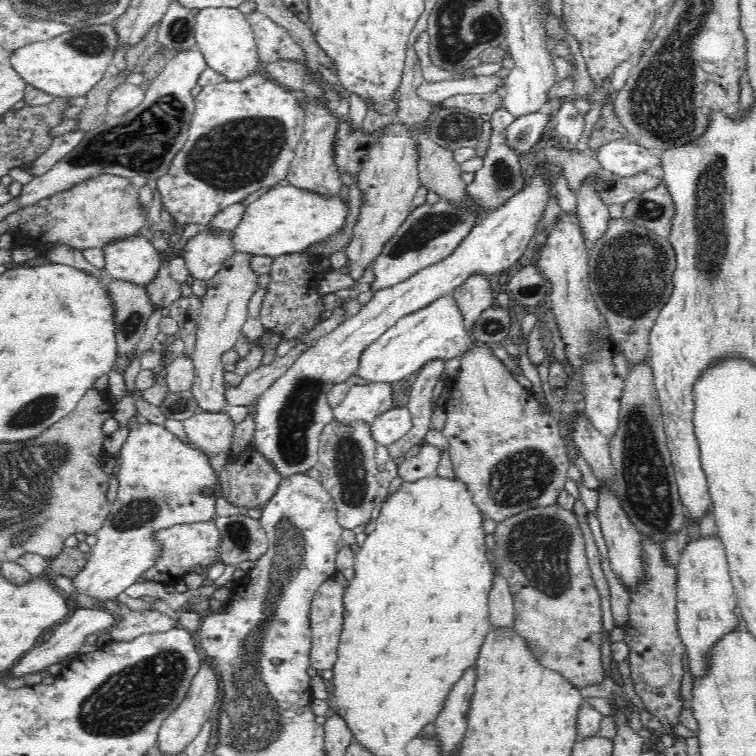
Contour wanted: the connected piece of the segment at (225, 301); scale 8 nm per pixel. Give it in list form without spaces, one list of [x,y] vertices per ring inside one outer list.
[[[238,253],[233,255],[224,260],[218,273],[207,282],[207,291],[201,302],[195,351],[190,358],[194,369],[191,391],[196,398],[198,410],[206,413],[218,414],[227,404],[224,383],[228,376],[219,354],[234,349],[235,343],[242,336],[242,326],[248,317],[248,302],[258,289],[259,276],[250,268],[252,257]]]

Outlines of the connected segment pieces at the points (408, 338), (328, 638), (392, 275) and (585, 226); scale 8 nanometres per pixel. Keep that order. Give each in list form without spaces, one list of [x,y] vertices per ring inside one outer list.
[[[452,295],[441,296],[428,306],[401,316],[388,330],[370,341],[359,352],[353,374],[365,382],[393,383],[416,374],[427,360],[442,358],[447,361],[456,358],[468,350],[468,346],[472,346],[472,338],[462,327],[462,319]]]
[[[334,579],[321,582],[309,602],[310,667],[319,672],[332,668],[342,626],[341,596],[344,587]]]
[[[500,108],[490,115],[489,120],[490,144],[484,154],[482,168],[474,172],[472,182],[463,186],[463,192],[466,194],[462,199],[454,202],[450,199],[438,198],[434,204],[424,202],[410,210],[402,226],[383,246],[382,252],[373,263],[375,279],[370,284],[373,293],[378,292],[379,288],[406,280],[418,270],[432,266],[444,260],[446,256],[450,256],[485,214],[497,210],[508,199],[526,188],[527,181],[522,179],[520,167],[520,151],[506,141],[506,128],[515,121],[515,118],[508,114],[505,108]]]
[[[589,180],[584,182],[584,186],[578,190],[576,197],[578,199],[576,213],[578,229],[586,249],[589,250],[598,239],[606,235],[612,218],[608,206],[600,202]]]

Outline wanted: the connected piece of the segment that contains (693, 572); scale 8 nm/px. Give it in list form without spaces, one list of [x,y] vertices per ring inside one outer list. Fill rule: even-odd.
[[[716,534],[690,536],[678,554],[675,568],[675,617],[681,641],[688,656],[691,675],[705,670],[705,654],[709,646],[726,630],[737,625],[738,607],[730,584],[724,547]]]

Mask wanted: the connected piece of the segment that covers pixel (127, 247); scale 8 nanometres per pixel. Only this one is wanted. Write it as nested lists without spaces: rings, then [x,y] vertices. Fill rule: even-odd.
[[[146,232],[107,245],[103,251],[105,266],[102,271],[105,279],[118,280],[142,288],[156,278],[161,266],[161,255]]]

